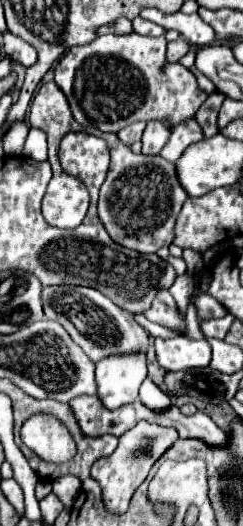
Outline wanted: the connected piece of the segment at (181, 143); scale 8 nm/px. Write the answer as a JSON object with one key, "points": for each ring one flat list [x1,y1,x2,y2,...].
{"points":[[191,118,191,120,185,120,181,124,177,124,173,130,171,130,171,138,169,142,165,144,165,148,161,150,161,156,169,162,175,162,183,152,185,148,189,148,191,144,195,142,201,142,205,136,203,136,203,130,199,128,197,120]]}

